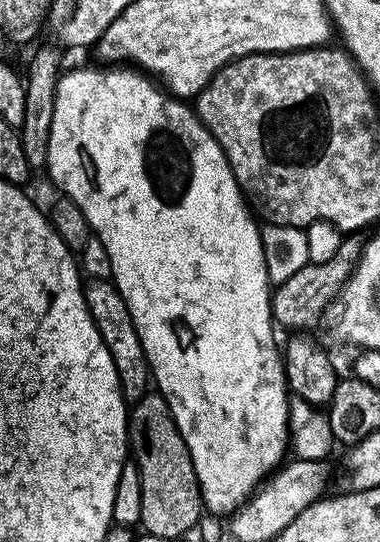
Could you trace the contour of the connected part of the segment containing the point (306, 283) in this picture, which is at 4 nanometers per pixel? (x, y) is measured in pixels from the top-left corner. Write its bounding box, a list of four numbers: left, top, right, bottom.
[270,234,364,329]

